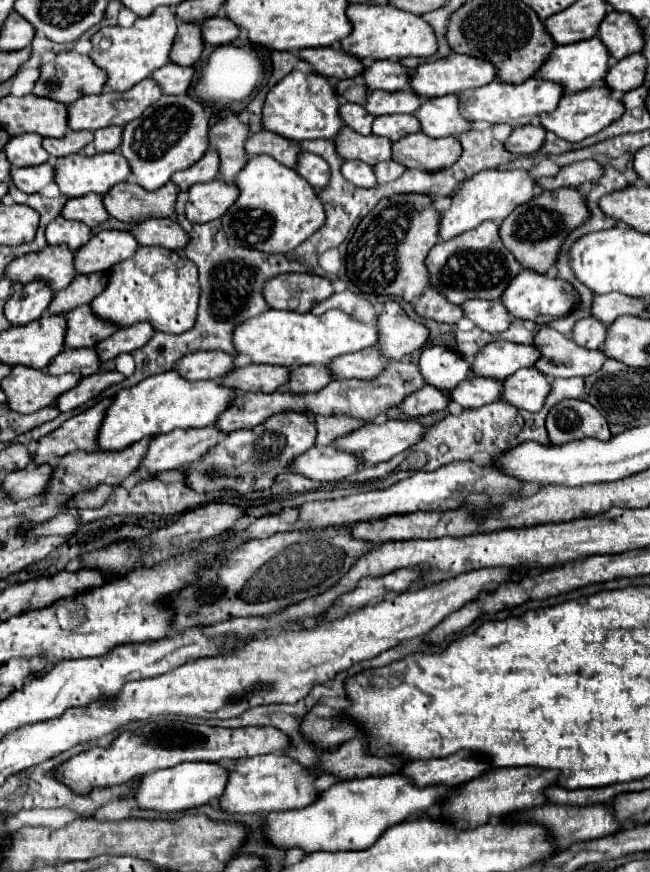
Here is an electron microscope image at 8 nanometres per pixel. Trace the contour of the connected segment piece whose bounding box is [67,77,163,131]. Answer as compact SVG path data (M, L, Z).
M149 77L139 81L137 85L133 85L129 91L125 93L117 93L117 91L107 91L107 93L99 93L99 95L85 95L79 97L73 105L67 107L69 115L67 115L67 125L73 131L95 131L95 129L103 129L109 125L127 125L127 121L133 121L137 117L141 117L141 113L153 105L159 97L161 97L161 87L157 87L157 83Z

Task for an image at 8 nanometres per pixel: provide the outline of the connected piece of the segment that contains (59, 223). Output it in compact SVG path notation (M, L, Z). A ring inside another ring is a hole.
M63 217L53 219L45 229L45 239L49 245L67 245L71 251L79 249L89 241L91 229L79 221L65 221Z

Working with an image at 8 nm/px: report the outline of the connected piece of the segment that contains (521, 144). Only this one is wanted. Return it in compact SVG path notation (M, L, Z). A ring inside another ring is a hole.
M523 125L523 127L515 127L503 145L509 153L531 155L541 149L543 139L545 139L545 131L539 125Z

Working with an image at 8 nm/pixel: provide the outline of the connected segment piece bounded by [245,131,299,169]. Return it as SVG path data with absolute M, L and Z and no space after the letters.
M259 131L255 135L251 135L247 141L245 141L245 151L249 155L269 155L273 157L275 161L279 161L281 165L293 169L295 163L297 163L297 157L299 157L299 149L297 149L299 143L295 141L285 141L285 137L277 137L275 133L265 133L265 131Z

